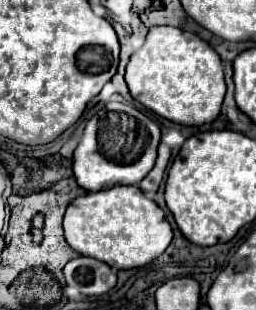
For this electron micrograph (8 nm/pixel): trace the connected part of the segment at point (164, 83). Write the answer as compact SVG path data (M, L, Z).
M153 27L147 33L145 45L127 63L125 81L135 101L139 99L149 111L179 125L211 123L219 115L225 95L219 55L197 35L177 27Z

